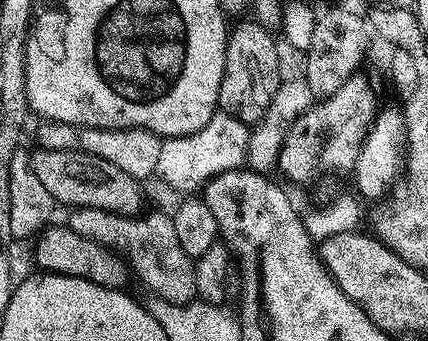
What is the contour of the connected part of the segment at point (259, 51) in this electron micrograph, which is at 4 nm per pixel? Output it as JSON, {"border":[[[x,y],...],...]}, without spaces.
{"border":[[[254,20],[242,23],[235,31],[229,33],[226,44],[224,76],[220,82],[220,92],[218,93],[219,109],[234,119],[240,120],[249,126],[258,125],[267,114],[269,106],[280,87],[282,81],[278,72],[278,57],[276,55],[276,40],[270,36],[267,27]]]}

